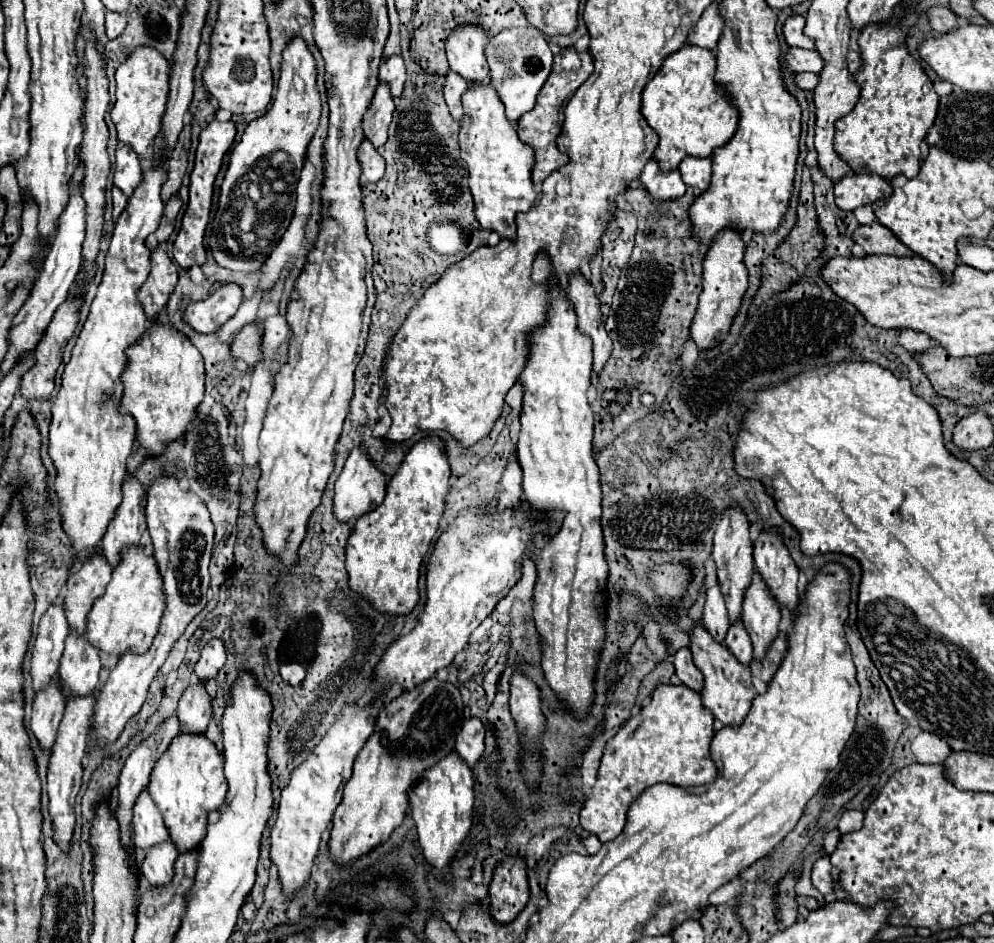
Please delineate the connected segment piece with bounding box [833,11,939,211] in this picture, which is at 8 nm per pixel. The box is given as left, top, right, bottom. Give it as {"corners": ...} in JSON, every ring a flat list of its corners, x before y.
{"corners":[[907,11,903,21,897,21,895,25,869,25,859,35,861,71,853,73,853,81,861,87,861,95,853,111,835,123,833,143,837,155,847,161,853,171,843,177,843,181,835,183,835,205,843,211,853,211,855,207,871,205,879,199,889,199,893,195,893,189,887,183,889,179,895,175,913,179,919,173,921,143,935,121,939,97,921,65,905,47,907,29,915,21,917,15]]}

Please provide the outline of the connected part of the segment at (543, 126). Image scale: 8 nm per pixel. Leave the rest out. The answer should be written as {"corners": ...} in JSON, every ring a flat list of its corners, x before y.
{"corners":[[589,51,577,53,577,55,581,59,581,67,577,69,575,75,571,71,563,69,563,65,561,65,563,57,555,55,555,69,551,71,551,77,547,79,541,88,536,99,535,109,531,109,531,113,525,113,517,123,517,133,519,133,521,141,523,143,527,141,527,145,535,153,535,165,533,165,533,171,531,171,533,183,541,183,551,171,555,171,555,169,569,163,569,157,565,153,561,153,559,147,557,147,557,137,561,133,561,109,563,109,567,97,579,89,579,85,591,75,591,69,593,69,593,57,591,57]]}

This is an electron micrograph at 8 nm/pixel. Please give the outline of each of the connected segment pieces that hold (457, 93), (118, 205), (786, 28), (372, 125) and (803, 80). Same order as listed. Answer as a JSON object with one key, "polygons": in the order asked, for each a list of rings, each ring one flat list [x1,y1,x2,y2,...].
{"polygons":[[[449,73,445,79,445,101,449,107,449,113,455,121,463,119,463,107,461,107,461,95,469,89,469,85,463,81,463,77,455,77,455,73]],[[113,189,111,193,113,193,113,221,115,221,127,205,127,197,123,197,123,193,119,193,119,189]],[[795,15,789,17,783,25,783,37,785,43,789,47,801,47,801,49,813,49,813,41,807,39,807,35,803,33,803,25,805,25,805,17,803,15]],[[379,85,373,99,371,99,367,113,363,115,365,139,371,141,371,145,375,149,383,147,385,141,387,141,387,129,389,129,391,115,393,115,393,109,395,109,395,103,389,95,391,93,387,93,387,85]],[[803,73,803,75,797,75,795,77,797,87,803,89,803,91,813,91,815,89,815,81,819,81,819,75,817,73]]]}

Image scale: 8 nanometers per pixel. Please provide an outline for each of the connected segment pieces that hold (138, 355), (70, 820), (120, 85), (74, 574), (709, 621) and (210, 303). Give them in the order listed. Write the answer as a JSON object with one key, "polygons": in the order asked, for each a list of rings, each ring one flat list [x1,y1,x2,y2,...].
{"polygons":[[[159,321,151,325,143,337,129,347,129,365,123,373,123,399,121,399,121,413,131,415,137,423,137,443,145,449,147,457,161,455,171,441,181,439,187,433,187,425,195,419,197,407,203,401,205,393,205,369,201,353,173,327,163,327]],[[75,697,67,701,65,707,65,715,63,721,59,725,59,737,55,743,55,749,51,751,51,759,49,759,49,771,47,771,47,795,49,795,49,815,53,821,53,841,57,843,57,847,63,853,69,853,69,845,71,845,71,837,75,831,75,797,81,789,81,775,83,775,83,767,81,767,81,759,85,755,87,743,89,743,89,719,93,715,93,705,95,705,95,697]],[[139,47,123,65,119,65,115,79,117,79,117,93,115,105,111,109,111,121,117,129,119,143,131,147,139,159,153,159,155,157,155,139,159,135,161,117,165,113,167,101,167,69,169,63,151,47]],[[101,553,95,561,87,561,87,565,77,565,71,569,65,595,65,617,71,631,77,635,85,633,87,613,91,611,95,599,105,593,109,581,111,569,107,569,107,561,103,561]],[[717,585,707,589,707,603,705,603,705,611,703,611,701,623,713,635,713,639,717,643,725,641,725,635,727,635,727,629,729,629,729,621,727,621,727,609,723,605,723,595,719,593]],[[221,285,207,299,189,303,183,321,189,323,197,333,215,333,227,319,231,319,243,301,239,285]]]}

